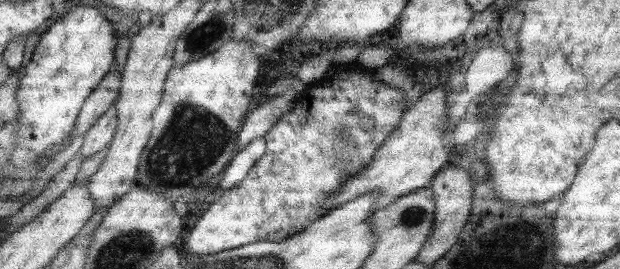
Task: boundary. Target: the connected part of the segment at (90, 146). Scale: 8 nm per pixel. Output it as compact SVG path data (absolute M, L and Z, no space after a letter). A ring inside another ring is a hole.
M116 100L112 102L112 106L100 116L94 126L90 127L90 131L86 136L82 147L84 160L88 160L90 156L94 156L96 152L104 150L113 142L114 135L118 130L118 108L116 108Z

